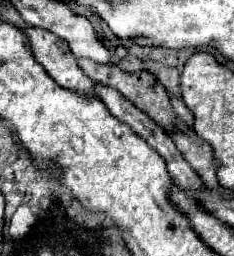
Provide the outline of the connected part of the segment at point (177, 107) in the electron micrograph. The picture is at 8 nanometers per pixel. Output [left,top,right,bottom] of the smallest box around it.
[171,96,193,128]

